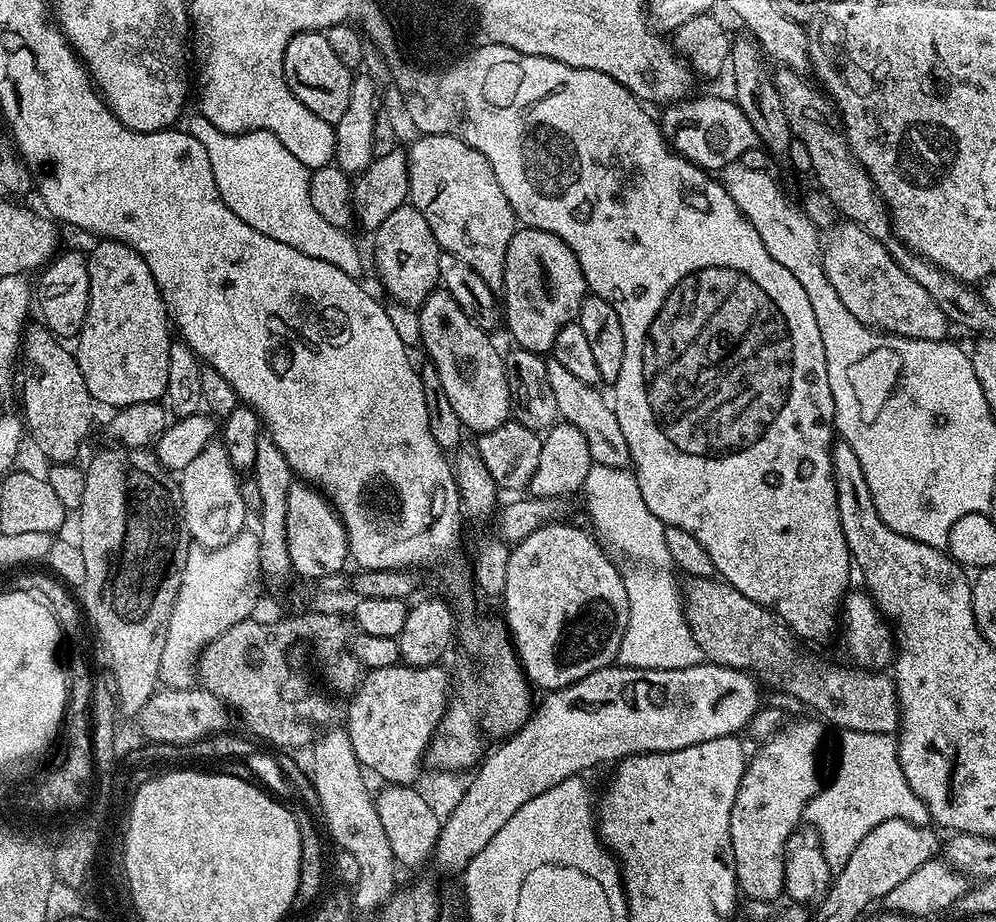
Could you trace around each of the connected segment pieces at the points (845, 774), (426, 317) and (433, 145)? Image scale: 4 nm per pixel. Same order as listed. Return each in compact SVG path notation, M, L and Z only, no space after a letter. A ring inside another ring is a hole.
M846 731L839 735L838 764L834 778L827 786L823 785L814 798L804 807L803 821L813 827L819 835L826 864L835 874L850 860L854 849L866 838L866 834L882 821L907 820L912 825L927 827L931 823L928 808L911 790L902 773L897 756L897 739L891 734L871 734L866 731Z
M443 286L431 292L418 311L422 326L420 344L428 351L427 359L437 368L442 388L463 427L469 433L479 434L505 424L513 415L513 407L504 369L505 357L496 349L493 337L466 318L462 306L450 298Z
M453 136L415 137L408 153L408 198L412 207L418 209L426 218L426 226L430 226L430 234L440 243L443 251L454 254L478 274L490 286L490 290L500 294L504 290L504 267L506 266L506 250L510 246L510 238L516 233L518 221L510 202L506 202L506 194L502 194L502 186L498 186L498 174L494 174L494 166L486 162L486 154L482 154L474 146L466 146Z

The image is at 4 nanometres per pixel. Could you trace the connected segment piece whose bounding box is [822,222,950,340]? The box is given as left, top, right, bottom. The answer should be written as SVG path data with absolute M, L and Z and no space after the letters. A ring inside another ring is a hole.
M840 222L829 236L827 233L822 255L824 273L838 298L842 298L842 306L867 328L911 340L943 340L949 335L950 325L938 310L938 302L894 262L885 241L876 240L854 223Z

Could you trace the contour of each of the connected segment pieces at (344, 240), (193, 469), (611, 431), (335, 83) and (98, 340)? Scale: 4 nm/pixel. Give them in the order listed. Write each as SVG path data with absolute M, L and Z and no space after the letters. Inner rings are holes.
M196 114L189 124L186 124L187 131L191 132L202 146L206 146L206 154L210 154L210 166L214 170L214 182L218 186L220 200L226 202L226 206L246 226L258 230L258 234L266 234L266 238L274 238L274 242L286 242L286 246L294 246L294 250L302 250L302 254L310 254L310 258L322 258L322 262L330 262L330 266L338 266L346 274L357 278L363 277L364 264L360 261L360 252L356 244L347 235L347 231L330 226L314 206L310 206L310 178L312 172L274 134L266 130L257 132L241 132L233 134L218 130L209 122L205 116Z
M220 442L207 444L202 454L198 454L194 462L190 462L190 466L186 466L184 471L179 473L184 527L197 545L204 548L218 548L245 531L244 519L249 519L250 513L242 502L240 481L238 469L232 465L223 443Z
M554 358L546 360L546 372L559 417L585 435L593 463L611 468L629 467L631 465L629 447L618 424L616 411L609 401L607 404L598 392L600 390L593 384L579 381L566 366L558 363Z
M299 32L286 46L284 59L284 77L298 102L310 110L310 114L318 114L325 125L335 126L346 114L346 106L350 106L350 90L354 79L353 69L342 66L342 61L334 54L327 35L324 32Z
M101 239L97 244L100 245L93 252L87 253L90 274L88 309L86 322L74 340L74 355L82 370L82 378L86 378L86 390L90 390L97 405L109 404L112 410L159 401L167 390L167 356L174 341L162 294L154 282L154 274L150 274L150 266L146 266L132 247L120 240Z

